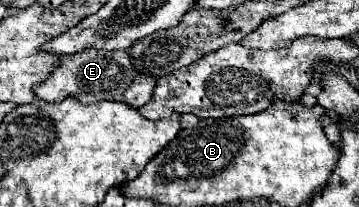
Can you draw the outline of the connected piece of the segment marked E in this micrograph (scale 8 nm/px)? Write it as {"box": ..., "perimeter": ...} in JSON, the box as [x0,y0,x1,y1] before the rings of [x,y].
{"box":[34,51,138,103],"perimeter":[[[80,51],[76,55],[64,55],[60,67],[40,85],[34,87],[34,93],[48,103],[60,103],[66,97],[76,97],[82,103],[96,103],[102,99],[122,99],[128,83],[138,75],[136,67],[132,67],[132,59],[128,51]]]}

